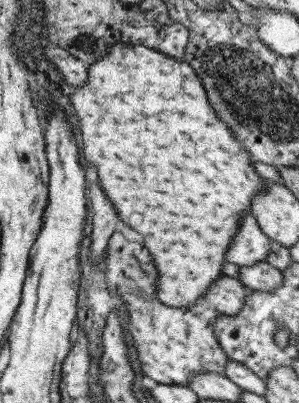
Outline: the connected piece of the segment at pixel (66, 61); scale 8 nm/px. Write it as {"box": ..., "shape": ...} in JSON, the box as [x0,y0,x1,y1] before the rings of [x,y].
{"box":[42,45,87,87],"shape":[[[49,45],[43,46],[42,51],[47,62],[59,71],[67,85],[78,87],[87,82],[86,65],[67,51]]]}

